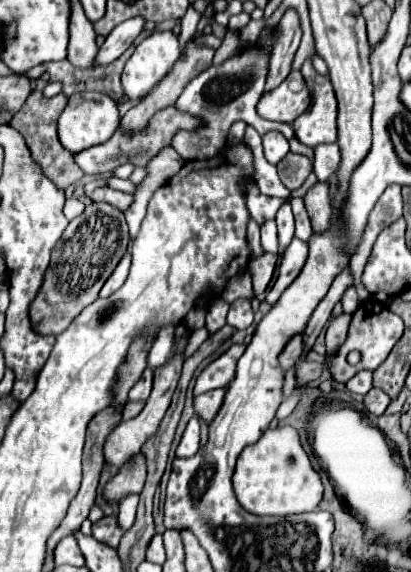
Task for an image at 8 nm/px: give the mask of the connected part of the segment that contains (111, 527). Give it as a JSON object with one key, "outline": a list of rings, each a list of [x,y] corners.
{"outline":[[[101,517],[97,523],[93,523],[93,537],[97,541],[103,541],[103,543],[115,547],[115,549],[119,545],[121,535],[123,535],[123,531],[117,525],[117,519],[115,517]]]}

